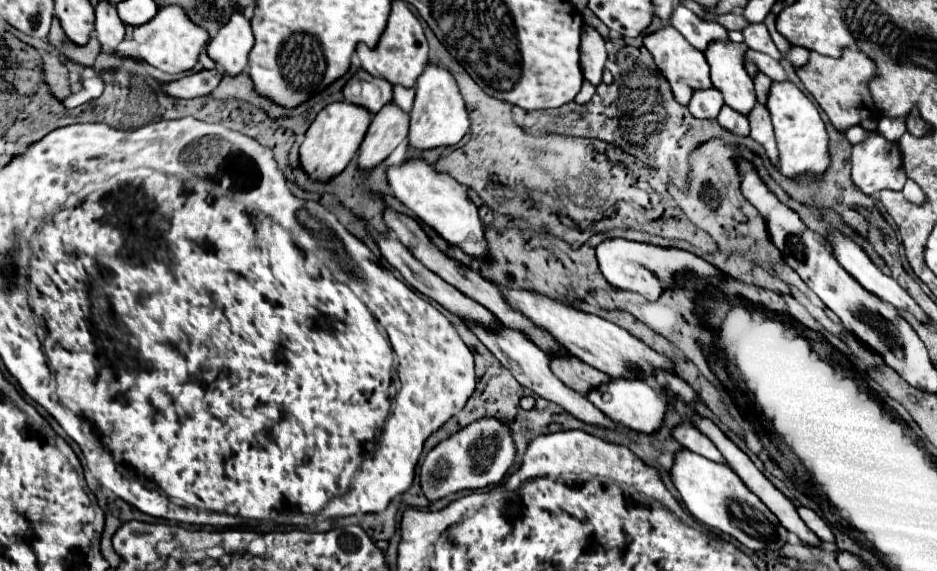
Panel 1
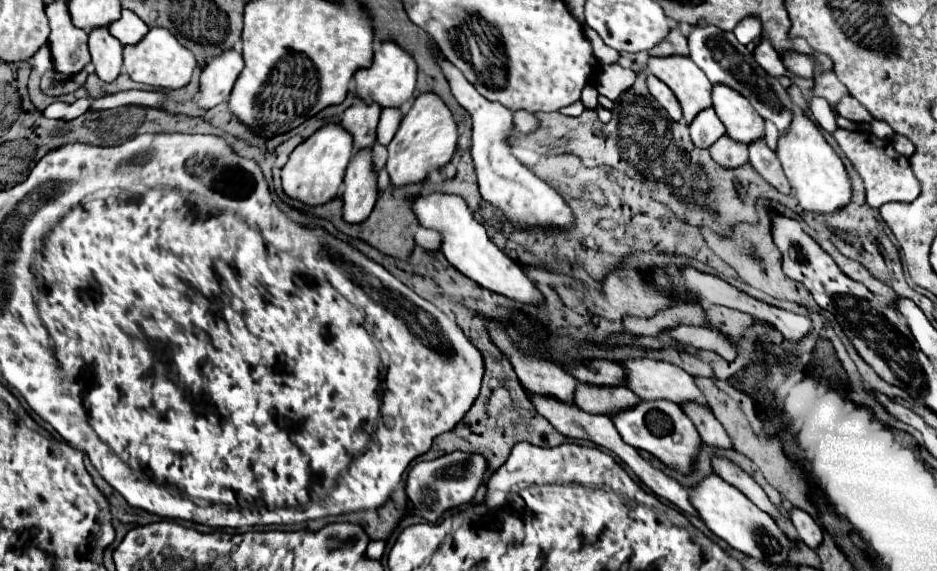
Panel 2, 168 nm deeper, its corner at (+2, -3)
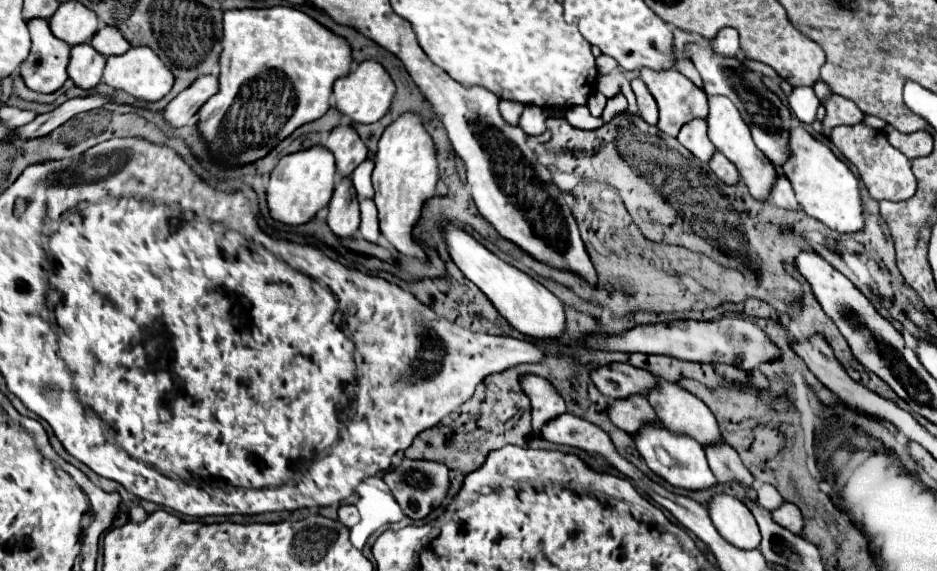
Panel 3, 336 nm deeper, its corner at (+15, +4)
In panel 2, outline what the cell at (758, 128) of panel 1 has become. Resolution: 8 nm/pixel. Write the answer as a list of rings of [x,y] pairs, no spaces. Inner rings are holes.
[[[759,139],[749,145],[749,163],[779,193],[783,193],[783,195],[791,193],[791,185],[783,173],[783,167],[781,167],[777,155],[767,147],[765,139]]]

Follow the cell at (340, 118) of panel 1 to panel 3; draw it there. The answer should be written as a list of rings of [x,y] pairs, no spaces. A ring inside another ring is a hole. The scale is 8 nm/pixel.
[[[316,144],[308,150],[286,154],[278,160],[276,168],[270,174],[270,184],[268,184],[270,214],[274,220],[280,220],[290,226],[304,224],[330,202],[334,186],[336,186],[336,164],[330,150]]]

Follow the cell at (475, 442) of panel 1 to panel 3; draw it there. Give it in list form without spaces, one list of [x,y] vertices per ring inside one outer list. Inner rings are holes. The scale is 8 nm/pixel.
[[[404,458],[398,468],[392,472],[384,474],[384,482],[388,484],[390,492],[398,500],[400,508],[404,510],[406,516],[412,520],[422,520],[428,516],[428,512],[436,506],[442,504],[442,500],[448,494],[450,488],[450,478],[448,478],[448,468],[444,468],[440,462],[428,462],[428,460],[412,460]]]

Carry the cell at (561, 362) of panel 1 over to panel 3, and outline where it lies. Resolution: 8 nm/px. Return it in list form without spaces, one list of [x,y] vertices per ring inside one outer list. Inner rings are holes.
[[[642,394],[614,400],[614,404],[608,406],[606,414],[610,416],[612,424],[616,424],[618,428],[622,428],[628,434],[636,432],[644,422],[658,420],[656,412],[650,408],[648,400]]]

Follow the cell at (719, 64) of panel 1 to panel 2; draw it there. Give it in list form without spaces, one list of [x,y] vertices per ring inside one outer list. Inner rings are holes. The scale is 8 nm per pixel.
[[[725,85],[713,87],[713,109],[721,123],[725,125],[727,135],[743,145],[751,145],[765,137],[765,121],[753,111],[749,101]]]

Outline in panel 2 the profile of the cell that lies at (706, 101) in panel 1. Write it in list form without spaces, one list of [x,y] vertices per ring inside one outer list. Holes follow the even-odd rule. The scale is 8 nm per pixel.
[[[705,109],[705,113],[699,113],[689,125],[689,131],[693,145],[699,149],[709,149],[719,137],[725,135],[725,127],[721,125],[713,109]]]

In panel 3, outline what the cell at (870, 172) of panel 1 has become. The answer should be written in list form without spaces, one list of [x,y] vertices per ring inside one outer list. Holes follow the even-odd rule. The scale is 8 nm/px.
[[[864,124],[854,126],[838,126],[830,130],[830,142],[858,168],[860,180],[864,182],[868,194],[874,200],[890,200],[900,202],[908,200],[916,192],[916,178],[910,170],[910,160],[898,152],[890,142],[886,140],[886,134],[882,130],[874,130]]]

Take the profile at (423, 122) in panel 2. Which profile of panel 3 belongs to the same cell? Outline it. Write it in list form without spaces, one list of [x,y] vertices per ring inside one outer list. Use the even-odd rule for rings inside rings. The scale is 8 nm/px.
[[[404,112],[392,124],[386,126],[378,140],[378,152],[374,154],[374,202],[378,208],[380,232],[384,238],[406,256],[424,258],[424,248],[412,234],[412,226],[420,216],[422,204],[434,196],[438,182],[438,160],[432,136],[426,132],[420,114]]]

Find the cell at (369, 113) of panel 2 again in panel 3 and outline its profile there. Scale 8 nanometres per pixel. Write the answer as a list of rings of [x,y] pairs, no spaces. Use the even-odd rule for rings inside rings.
[[[352,124],[334,126],[326,136],[322,136],[322,146],[336,156],[336,166],[342,176],[352,174],[352,170],[368,156],[368,148]]]

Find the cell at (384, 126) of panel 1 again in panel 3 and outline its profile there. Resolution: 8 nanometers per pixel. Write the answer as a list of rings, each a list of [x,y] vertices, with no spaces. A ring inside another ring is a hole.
[[[340,178],[334,188],[332,200],[328,204],[328,226],[336,236],[350,236],[358,230],[360,212],[358,212],[358,196],[352,184],[352,178]]]

